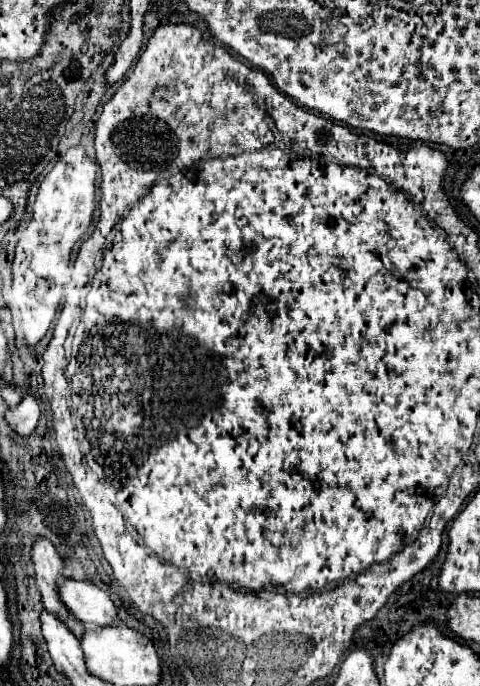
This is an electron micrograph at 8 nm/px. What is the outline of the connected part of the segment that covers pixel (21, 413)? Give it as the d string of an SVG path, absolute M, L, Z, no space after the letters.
M27 396L17 408L7 410L7 414L5 414L7 424L21 438L35 430L39 418L41 418L41 408L39 408L39 404L37 404L37 400L33 396Z

